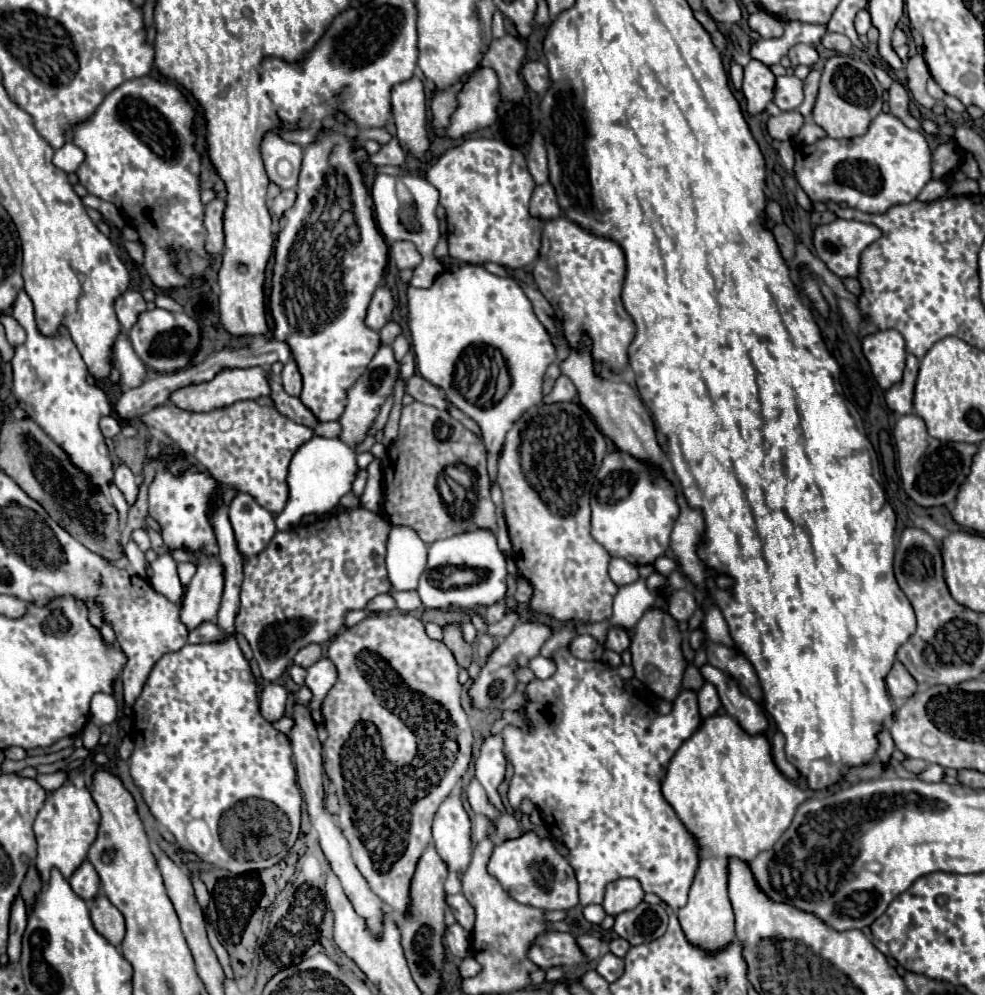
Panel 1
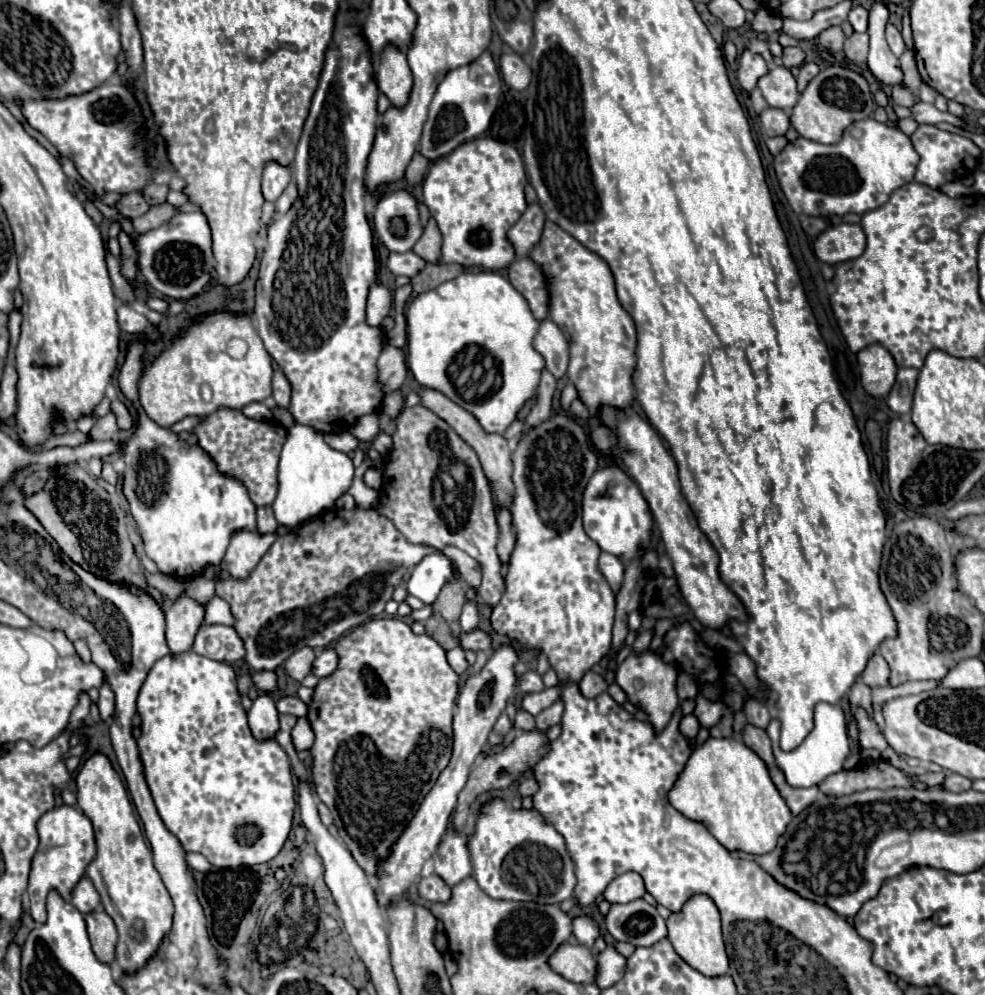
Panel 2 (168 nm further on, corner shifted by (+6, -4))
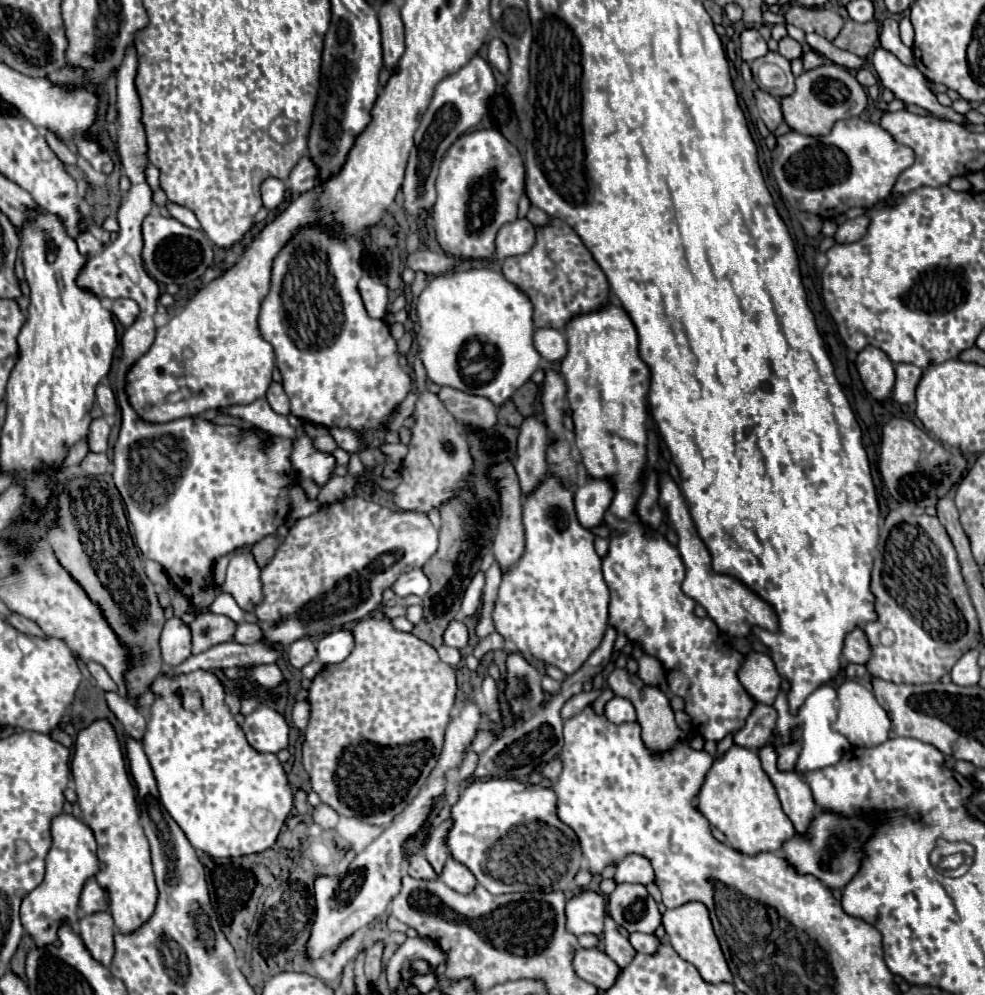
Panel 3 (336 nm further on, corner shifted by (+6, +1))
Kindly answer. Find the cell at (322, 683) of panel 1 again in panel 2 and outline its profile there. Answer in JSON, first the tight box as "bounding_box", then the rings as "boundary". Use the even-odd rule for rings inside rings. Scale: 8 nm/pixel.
{"bounding_box":[313,648,339,678],"boundary":[[[325,648],[313,662],[313,674],[319,678],[333,674],[337,668],[337,660],[339,660],[337,652],[333,648]]]}

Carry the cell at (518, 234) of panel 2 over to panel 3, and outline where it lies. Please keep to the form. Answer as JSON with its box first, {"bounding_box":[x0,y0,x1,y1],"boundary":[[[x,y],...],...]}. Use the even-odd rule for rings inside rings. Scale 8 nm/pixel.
{"bounding_box":[495,219,537,259],"boundary":[[[517,219],[517,221],[505,223],[499,229],[499,235],[495,241],[497,243],[497,257],[505,259],[511,255],[523,255],[533,247],[535,239],[537,239],[537,233],[535,233],[535,227],[529,219]]]}

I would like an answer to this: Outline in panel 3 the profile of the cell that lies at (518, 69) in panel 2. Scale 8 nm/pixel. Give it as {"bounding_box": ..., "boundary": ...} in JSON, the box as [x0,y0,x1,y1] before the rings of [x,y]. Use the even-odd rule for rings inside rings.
{"bounding_box":[489,39,509,75],"boundary":[[[491,39],[489,43],[489,63],[497,67],[503,75],[509,75],[509,53],[501,39]]]}

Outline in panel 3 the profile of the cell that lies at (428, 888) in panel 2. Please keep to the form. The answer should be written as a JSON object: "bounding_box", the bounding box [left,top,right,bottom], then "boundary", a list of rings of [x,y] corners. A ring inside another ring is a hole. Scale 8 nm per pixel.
{"bounding_box":[407,855,439,879],"boundary":[[[411,855],[409,863],[407,863],[407,873],[413,879],[437,879],[439,875],[435,873],[435,869],[429,865],[429,861],[423,855]]]}

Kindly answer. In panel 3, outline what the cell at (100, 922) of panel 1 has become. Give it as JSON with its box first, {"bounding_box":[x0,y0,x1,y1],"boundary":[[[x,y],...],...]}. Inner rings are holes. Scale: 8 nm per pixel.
{"bounding_box":[79,911,115,967],"boundary":[[[99,911],[93,915],[85,915],[79,921],[79,933],[85,947],[91,955],[109,967],[113,959],[113,937],[115,937],[115,923],[107,911]]]}

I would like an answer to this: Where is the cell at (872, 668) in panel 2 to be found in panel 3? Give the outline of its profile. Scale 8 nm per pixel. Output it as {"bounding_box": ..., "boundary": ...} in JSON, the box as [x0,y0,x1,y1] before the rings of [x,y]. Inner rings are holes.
{"bounding_box":[843,627,871,665],"boundary":[[[857,627],[855,631],[851,631],[851,635],[847,635],[847,643],[843,649],[843,659],[845,663],[857,663],[857,665],[865,665],[871,657],[871,645],[869,639],[865,635],[865,631],[861,627]]]}

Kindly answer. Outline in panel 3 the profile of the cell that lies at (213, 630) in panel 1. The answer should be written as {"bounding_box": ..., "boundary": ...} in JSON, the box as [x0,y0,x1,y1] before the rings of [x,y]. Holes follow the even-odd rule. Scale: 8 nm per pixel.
{"bounding_box":[233,623,261,645],"boundary":[[[239,623],[237,629],[235,629],[235,633],[233,633],[233,641],[241,643],[241,645],[257,643],[257,641],[261,641],[261,631],[253,623]]]}

